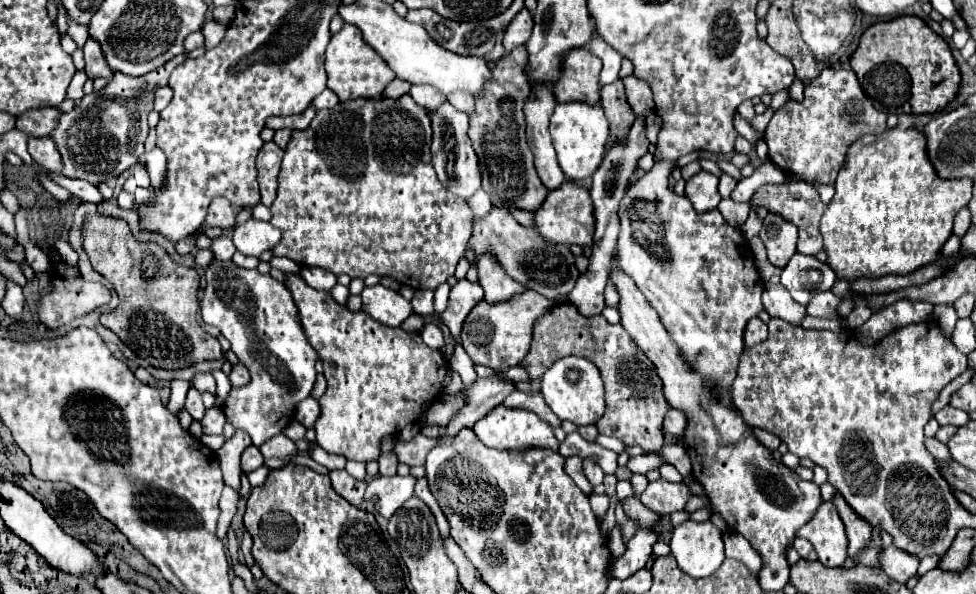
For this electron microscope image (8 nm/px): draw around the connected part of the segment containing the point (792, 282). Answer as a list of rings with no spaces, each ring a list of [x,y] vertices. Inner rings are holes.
[[[798,252],[792,256],[788,266],[780,274],[782,286],[802,306],[808,304],[812,294],[820,290],[830,290],[836,278],[836,272],[828,264],[820,262],[814,256],[804,256]]]

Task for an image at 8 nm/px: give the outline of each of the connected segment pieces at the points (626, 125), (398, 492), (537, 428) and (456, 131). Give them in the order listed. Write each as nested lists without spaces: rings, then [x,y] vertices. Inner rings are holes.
[[[616,80],[608,86],[602,86],[600,92],[600,104],[608,116],[610,122],[610,134],[614,140],[624,140],[628,136],[628,130],[634,124],[634,112],[632,106],[628,104],[628,98],[624,94],[624,84],[622,80]]]
[[[400,474],[376,476],[368,482],[364,498],[368,502],[372,502],[374,508],[384,518],[390,518],[414,494],[416,482],[418,482],[418,478],[414,478],[412,474],[408,474],[408,476],[400,476]]]
[[[500,404],[474,424],[474,432],[480,438],[480,442],[484,442],[490,448],[498,448],[498,450],[550,448],[558,452],[558,440],[554,438],[554,430],[544,420],[540,420],[534,412],[528,412],[522,408],[506,408]]]
[[[448,100],[428,112],[430,120],[432,120],[432,166],[438,174],[438,180],[454,194],[454,196],[460,196],[464,200],[468,200],[482,184],[482,174],[480,174],[480,166],[478,166],[478,156],[472,148],[472,142],[468,138],[468,114],[464,112],[458,112]]]

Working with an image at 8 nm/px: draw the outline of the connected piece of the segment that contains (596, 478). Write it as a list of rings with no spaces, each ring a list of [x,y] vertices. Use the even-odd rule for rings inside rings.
[[[584,460],[584,476],[588,478],[588,482],[590,482],[590,486],[598,486],[598,484],[602,484],[602,478],[604,478],[604,472],[602,472],[602,468],[598,466],[598,464],[594,464],[592,460]]]

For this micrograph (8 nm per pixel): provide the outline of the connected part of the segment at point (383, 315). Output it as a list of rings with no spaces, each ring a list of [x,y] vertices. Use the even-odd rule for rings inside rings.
[[[382,284],[366,286],[362,290],[362,304],[364,312],[386,326],[400,326],[412,314],[410,302]]]

